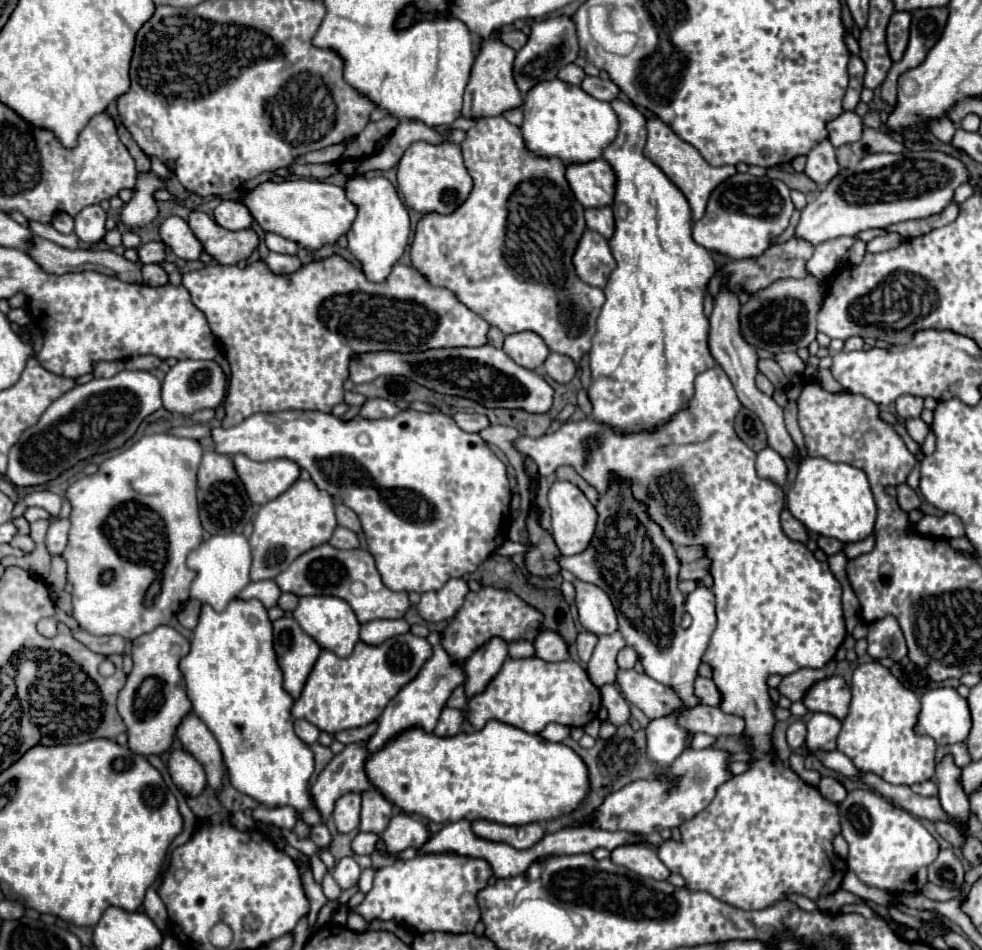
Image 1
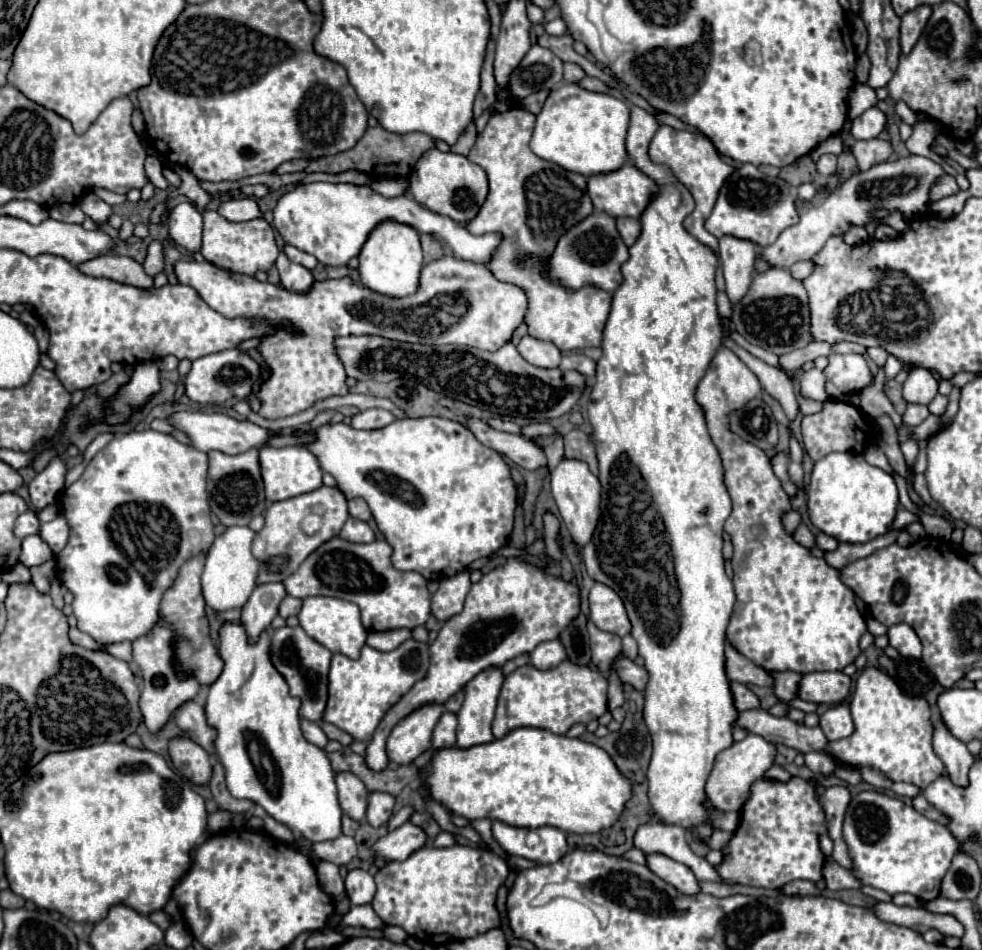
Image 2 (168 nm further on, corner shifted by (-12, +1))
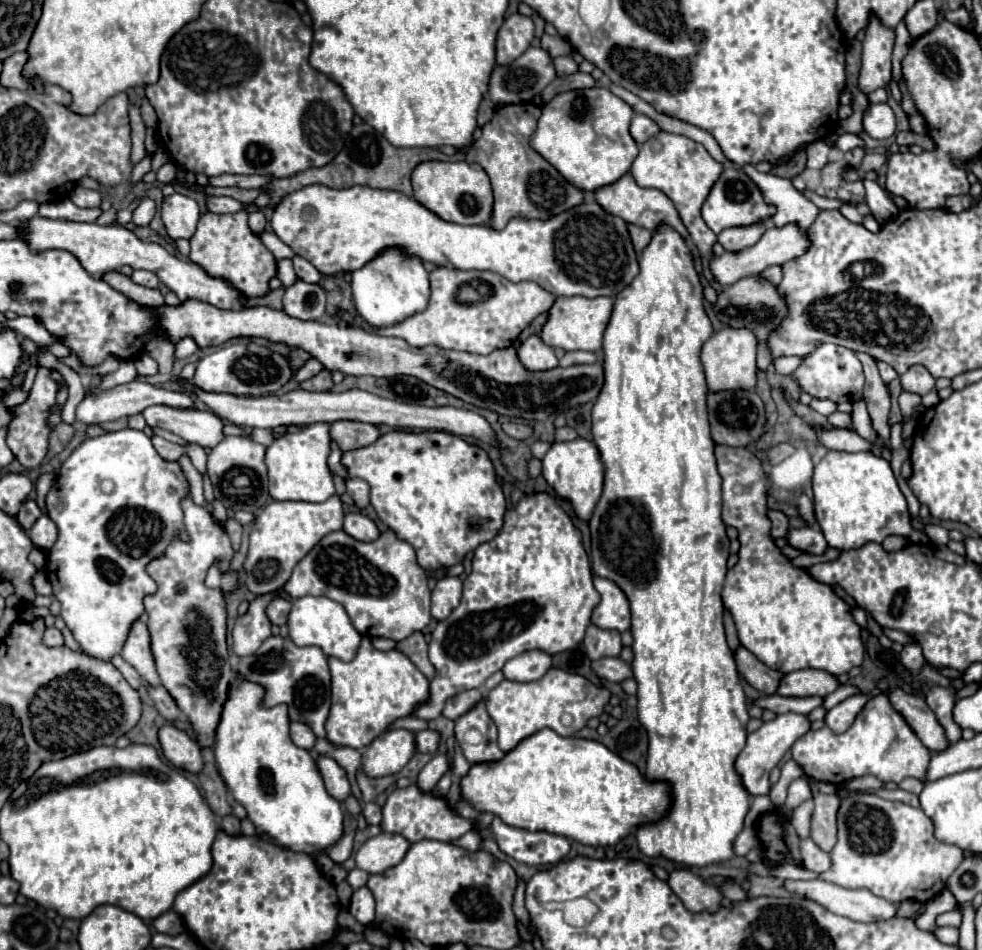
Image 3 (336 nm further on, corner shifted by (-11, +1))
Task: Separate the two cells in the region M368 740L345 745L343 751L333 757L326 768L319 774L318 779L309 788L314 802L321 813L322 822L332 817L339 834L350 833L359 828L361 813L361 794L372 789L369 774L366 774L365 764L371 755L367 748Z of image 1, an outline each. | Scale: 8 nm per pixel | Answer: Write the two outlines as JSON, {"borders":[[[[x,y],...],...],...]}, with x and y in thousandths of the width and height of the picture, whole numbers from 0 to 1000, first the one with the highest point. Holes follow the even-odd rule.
{"borders":[[[[375,779],[365,780],[351,784],[349,791],[339,797],[335,804],[332,804],[332,808],[325,815],[324,820],[315,829],[316,835],[319,838],[320,844],[323,846],[325,856],[327,856],[328,865],[334,863],[337,860],[337,856],[340,853],[341,843],[348,838],[348,836],[354,834],[365,834],[367,836],[370,833],[379,831],[376,815],[373,815],[372,804],[378,795],[377,789],[374,787]]],[[[354,834],[348,836],[341,843],[337,860],[340,862],[345,878],[356,877],[366,872],[368,856],[368,836],[365,834]]]]}

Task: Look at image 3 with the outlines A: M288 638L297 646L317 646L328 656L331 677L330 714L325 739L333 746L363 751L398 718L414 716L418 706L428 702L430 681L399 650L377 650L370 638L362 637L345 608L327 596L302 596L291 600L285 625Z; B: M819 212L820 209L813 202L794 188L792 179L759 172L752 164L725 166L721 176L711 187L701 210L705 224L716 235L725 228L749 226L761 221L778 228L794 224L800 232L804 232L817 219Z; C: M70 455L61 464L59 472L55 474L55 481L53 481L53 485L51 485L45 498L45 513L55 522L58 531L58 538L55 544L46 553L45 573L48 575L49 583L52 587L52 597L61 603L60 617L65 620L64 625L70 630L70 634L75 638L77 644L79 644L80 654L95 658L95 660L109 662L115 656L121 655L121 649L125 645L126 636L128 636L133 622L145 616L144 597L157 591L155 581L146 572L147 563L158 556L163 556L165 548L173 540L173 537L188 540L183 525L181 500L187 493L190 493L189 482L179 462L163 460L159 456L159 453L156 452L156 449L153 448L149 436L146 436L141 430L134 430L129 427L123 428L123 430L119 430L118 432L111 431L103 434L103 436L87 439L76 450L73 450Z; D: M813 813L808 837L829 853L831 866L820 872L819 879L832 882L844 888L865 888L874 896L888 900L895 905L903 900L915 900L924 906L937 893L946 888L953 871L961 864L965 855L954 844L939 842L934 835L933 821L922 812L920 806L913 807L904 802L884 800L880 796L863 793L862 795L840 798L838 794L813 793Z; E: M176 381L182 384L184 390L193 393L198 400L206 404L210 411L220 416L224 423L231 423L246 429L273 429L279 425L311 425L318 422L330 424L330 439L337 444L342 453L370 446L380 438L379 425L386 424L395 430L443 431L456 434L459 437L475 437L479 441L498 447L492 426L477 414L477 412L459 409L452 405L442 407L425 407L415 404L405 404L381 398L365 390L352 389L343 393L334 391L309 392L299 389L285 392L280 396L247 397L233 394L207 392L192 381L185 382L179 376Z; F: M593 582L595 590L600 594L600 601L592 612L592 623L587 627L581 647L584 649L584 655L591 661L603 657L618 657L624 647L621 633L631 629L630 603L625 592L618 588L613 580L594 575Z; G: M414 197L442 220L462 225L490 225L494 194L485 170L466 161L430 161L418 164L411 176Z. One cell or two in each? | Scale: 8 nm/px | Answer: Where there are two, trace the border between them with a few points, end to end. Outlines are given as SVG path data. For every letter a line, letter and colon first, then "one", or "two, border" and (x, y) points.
A: two, border (362, 637), (356, 653), (351, 659), (345, 661), (334, 656), (328, 657)
B: two, border (737, 168), (756, 185), (763, 200), (774, 208), (774, 212), (766, 221)
C: one
D: two, border (841, 799), (835, 816), (836, 841), (829, 853)
E: two, border (330, 425), (337, 420), (359, 420), (372, 423), (377, 427)
F: two, border (592, 623), (604, 629), (616, 629), (620, 633)
G: one

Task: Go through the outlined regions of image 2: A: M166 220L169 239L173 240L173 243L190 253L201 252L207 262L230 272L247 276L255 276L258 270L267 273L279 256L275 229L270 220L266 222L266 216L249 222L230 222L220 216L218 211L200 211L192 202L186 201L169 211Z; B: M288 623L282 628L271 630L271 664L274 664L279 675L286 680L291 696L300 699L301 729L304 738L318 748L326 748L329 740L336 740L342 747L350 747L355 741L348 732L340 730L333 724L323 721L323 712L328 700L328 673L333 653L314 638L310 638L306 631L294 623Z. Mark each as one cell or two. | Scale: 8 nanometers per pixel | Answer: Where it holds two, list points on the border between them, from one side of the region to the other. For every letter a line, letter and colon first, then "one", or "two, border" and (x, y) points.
A: two, border (202, 211), (202, 231), (200, 251)
B: two, border (301, 719), (306, 717), (316, 722), (329, 739)

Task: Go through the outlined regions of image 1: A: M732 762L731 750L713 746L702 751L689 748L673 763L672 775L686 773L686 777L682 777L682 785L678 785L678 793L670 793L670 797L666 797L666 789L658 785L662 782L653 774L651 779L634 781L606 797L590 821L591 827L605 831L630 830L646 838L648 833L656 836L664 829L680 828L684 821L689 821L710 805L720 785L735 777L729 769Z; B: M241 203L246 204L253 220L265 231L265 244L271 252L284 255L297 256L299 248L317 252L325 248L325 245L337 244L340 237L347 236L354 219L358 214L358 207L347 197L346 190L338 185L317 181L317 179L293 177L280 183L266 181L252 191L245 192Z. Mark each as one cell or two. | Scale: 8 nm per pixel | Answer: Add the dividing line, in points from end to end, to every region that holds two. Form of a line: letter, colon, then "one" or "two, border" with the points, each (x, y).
A: one
B: two, border (266, 232), (275, 232), (286, 239), (292, 240), (299, 247)

